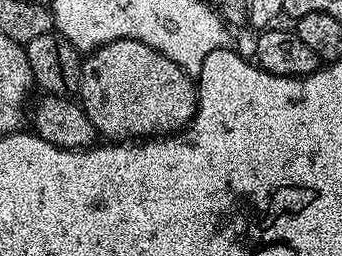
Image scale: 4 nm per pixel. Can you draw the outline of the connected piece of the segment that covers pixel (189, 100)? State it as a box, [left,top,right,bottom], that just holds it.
[77,40,199,142]

